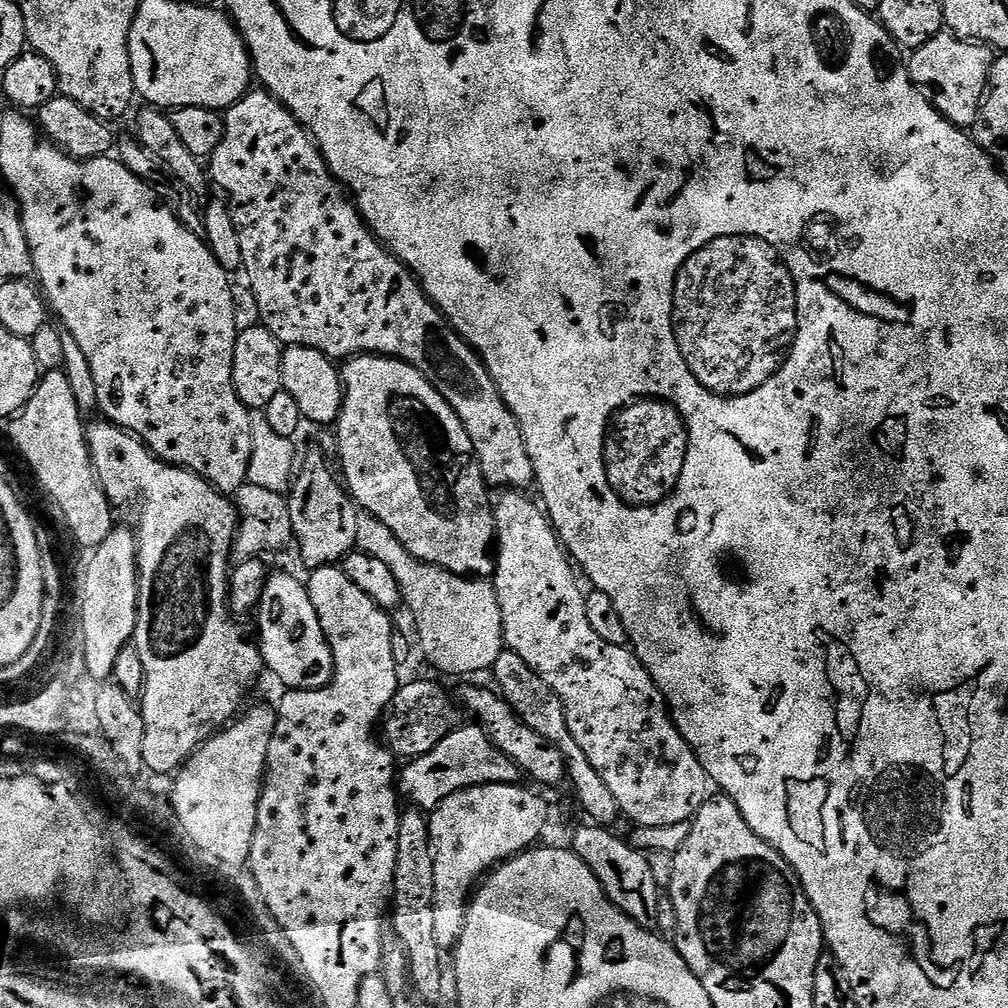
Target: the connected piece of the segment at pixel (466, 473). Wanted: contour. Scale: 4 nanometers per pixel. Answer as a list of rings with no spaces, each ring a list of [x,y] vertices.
[[[362,356],[351,357],[343,365],[342,379],[346,395],[344,406],[340,411],[340,419],[334,425],[336,436],[340,439],[340,454],[344,458],[343,479],[353,500],[361,509],[373,512],[380,519],[383,527],[392,529],[397,540],[403,544],[412,556],[423,560],[425,564],[433,564],[435,568],[444,568],[455,576],[469,578],[488,578],[494,572],[494,545],[497,543],[496,510],[494,496],[488,493],[490,481],[484,474],[484,467],[480,464],[480,458],[476,450],[476,442],[468,432],[468,427],[460,420],[460,415],[452,408],[452,402],[447,395],[430,379],[429,373],[423,372],[413,364],[407,364],[405,360],[397,360],[394,356]]]

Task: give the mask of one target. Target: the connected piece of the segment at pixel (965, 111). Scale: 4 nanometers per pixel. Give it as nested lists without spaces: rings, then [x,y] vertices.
[[[941,30],[934,39],[919,45],[915,52],[916,57],[910,60],[912,79],[917,85],[927,86],[933,93],[936,91],[940,95],[935,97],[934,103],[952,124],[965,130],[971,129],[971,124],[981,119],[982,105],[990,88],[993,49],[989,45],[961,38],[951,31]]]

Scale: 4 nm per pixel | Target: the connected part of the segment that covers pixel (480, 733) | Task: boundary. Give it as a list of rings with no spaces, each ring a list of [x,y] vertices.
[[[469,722],[463,726],[455,728],[450,735],[442,738],[442,742],[438,742],[438,746],[434,746],[434,750],[430,750],[424,756],[417,756],[411,762],[403,765],[402,771],[398,776],[398,792],[401,797],[413,800],[411,802],[422,810],[435,810],[442,801],[450,798],[454,794],[458,794],[467,788],[474,786],[482,786],[483,784],[514,784],[517,783],[522,776],[522,769],[515,761],[511,759],[492,741],[485,728],[477,726],[475,723]]]

